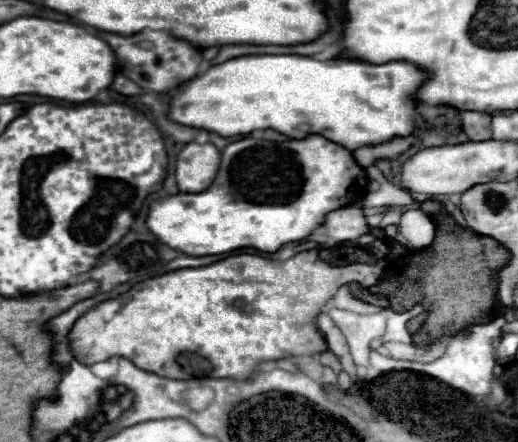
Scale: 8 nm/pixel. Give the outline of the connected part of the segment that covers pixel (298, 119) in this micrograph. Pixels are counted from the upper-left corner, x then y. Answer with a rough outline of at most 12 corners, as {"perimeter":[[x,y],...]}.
{"perimeter":[[248,55],[170,117],[222,137],[274,129],[348,151],[426,121],[408,63]]}

